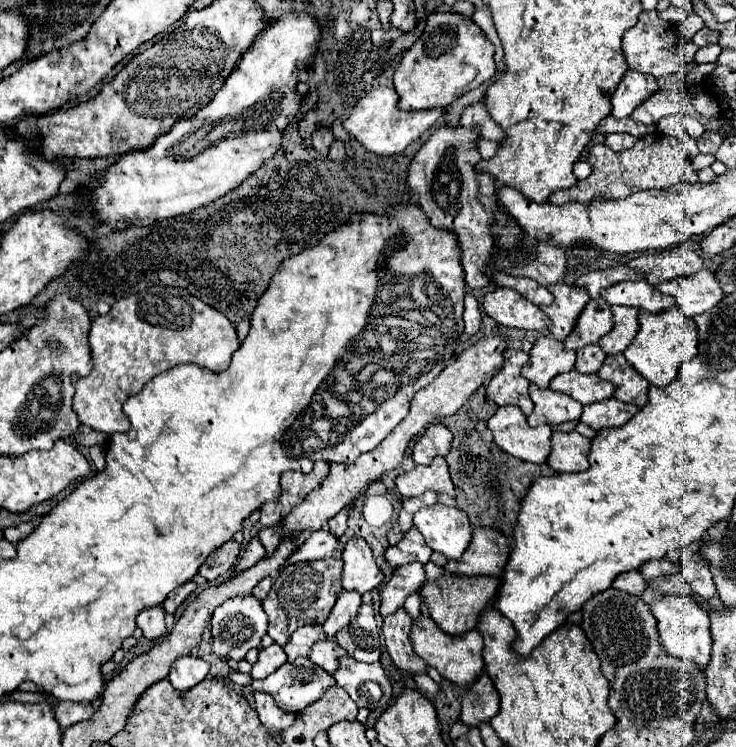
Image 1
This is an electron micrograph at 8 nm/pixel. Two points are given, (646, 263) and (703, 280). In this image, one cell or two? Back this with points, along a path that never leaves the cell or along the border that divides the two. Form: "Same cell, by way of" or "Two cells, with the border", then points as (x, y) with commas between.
Two cells, with the border (656, 286), (676, 277), (694, 275), (694, 273), (697, 273), (705, 266)

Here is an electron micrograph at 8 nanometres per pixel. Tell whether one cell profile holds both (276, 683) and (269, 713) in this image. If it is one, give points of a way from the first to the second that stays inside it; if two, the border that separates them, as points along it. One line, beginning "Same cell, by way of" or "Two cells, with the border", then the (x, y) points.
Two cells, with the border (252, 690), (270, 693), (278, 707), (295, 714)

